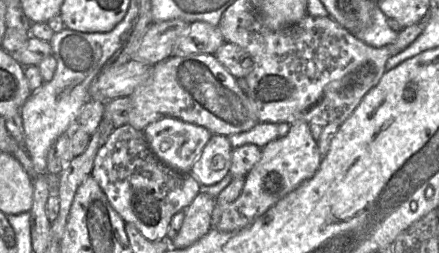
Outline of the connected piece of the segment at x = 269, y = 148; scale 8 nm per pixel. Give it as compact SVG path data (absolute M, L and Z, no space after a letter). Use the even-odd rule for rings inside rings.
M309 123L290 124L288 133L270 141L262 148L261 158L246 175L239 197L228 204L215 203L211 228L221 232L235 232L252 224L285 195L310 179L318 170L322 155L310 131Z

